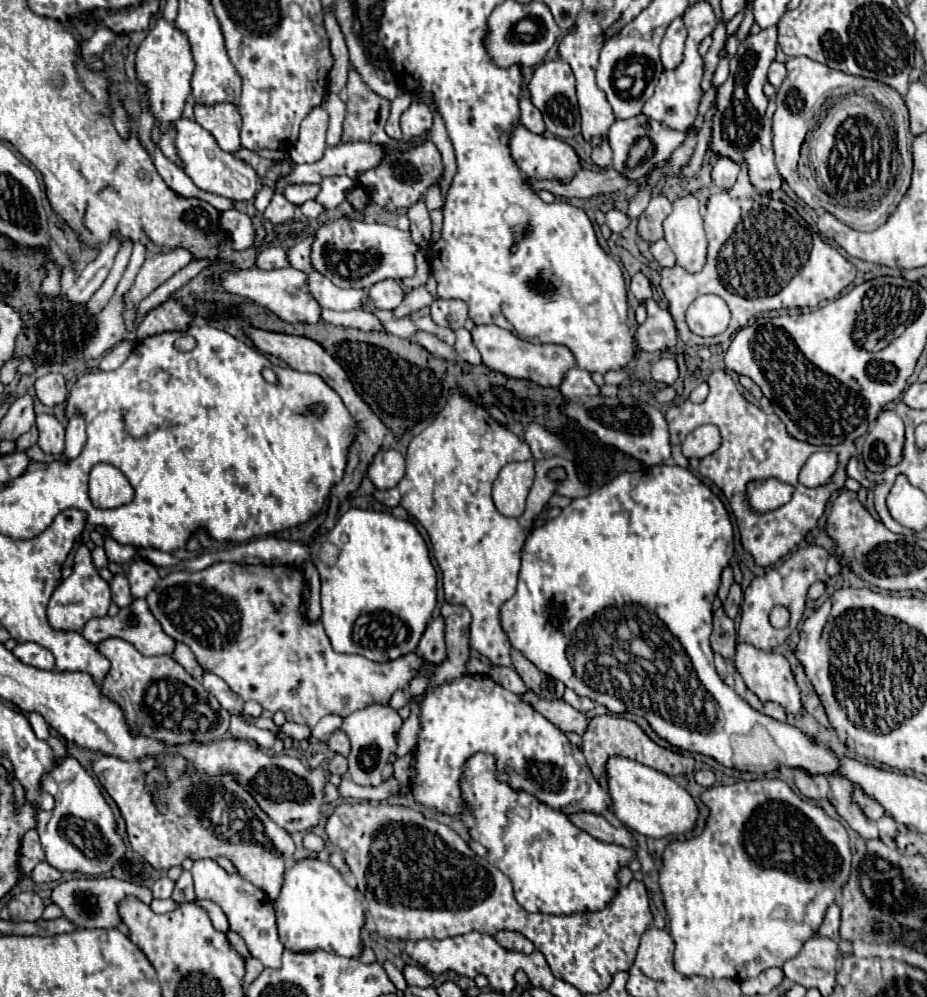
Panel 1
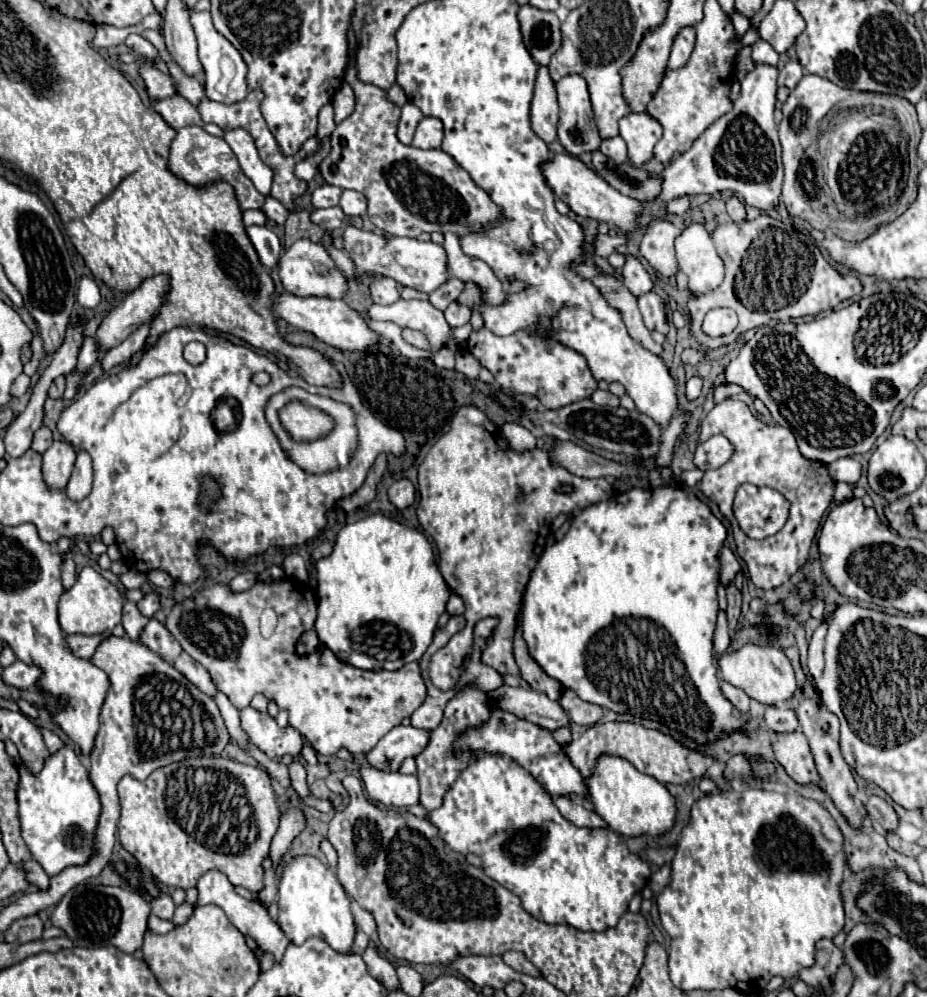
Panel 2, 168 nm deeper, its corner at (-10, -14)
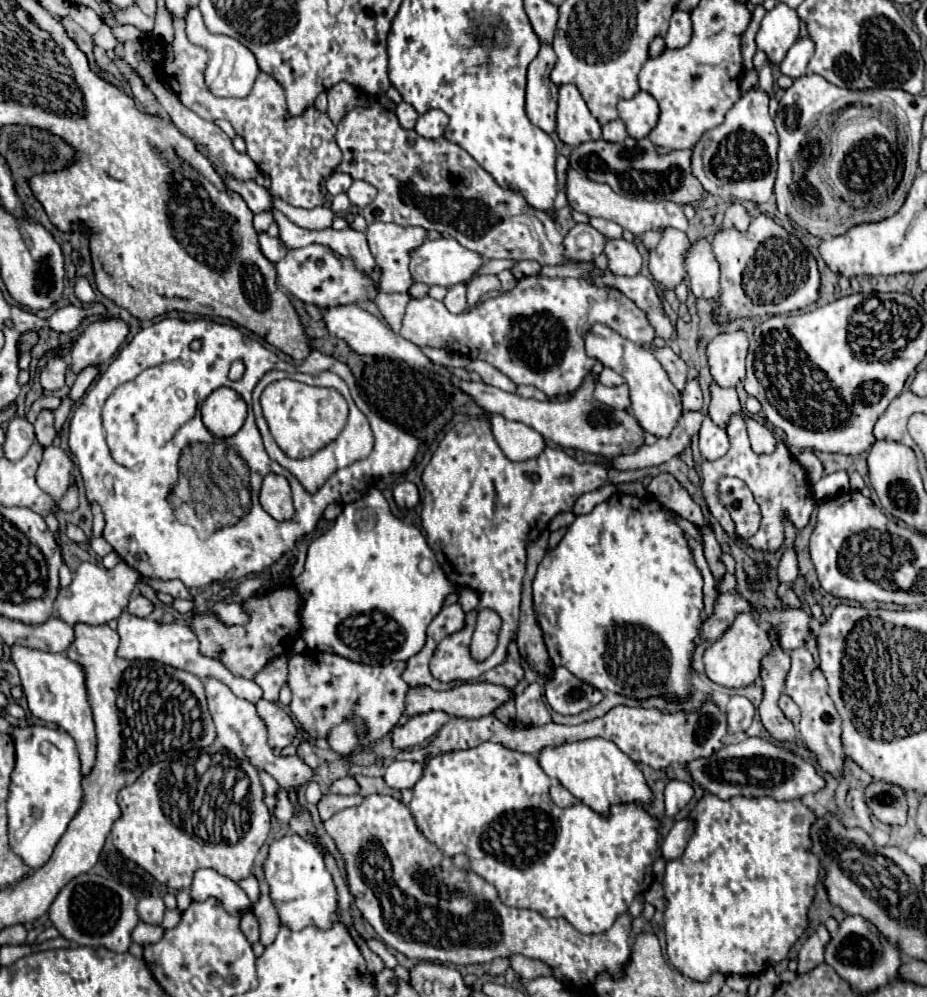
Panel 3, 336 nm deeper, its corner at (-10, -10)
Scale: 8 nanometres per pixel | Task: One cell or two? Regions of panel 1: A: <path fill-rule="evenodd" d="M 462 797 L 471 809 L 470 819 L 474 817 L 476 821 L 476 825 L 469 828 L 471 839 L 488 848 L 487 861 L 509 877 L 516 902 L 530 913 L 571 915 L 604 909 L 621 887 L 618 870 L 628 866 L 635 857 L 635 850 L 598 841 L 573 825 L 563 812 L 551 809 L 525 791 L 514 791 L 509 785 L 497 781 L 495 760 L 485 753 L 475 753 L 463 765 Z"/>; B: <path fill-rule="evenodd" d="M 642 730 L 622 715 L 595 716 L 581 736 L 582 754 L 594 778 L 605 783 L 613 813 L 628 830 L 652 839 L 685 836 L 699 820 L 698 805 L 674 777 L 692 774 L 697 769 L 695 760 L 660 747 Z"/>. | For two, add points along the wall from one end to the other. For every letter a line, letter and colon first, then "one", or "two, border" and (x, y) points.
A: one
B: two, border (673, 778), (659, 770), (620, 755), (612, 756), (605, 763), (605, 782)

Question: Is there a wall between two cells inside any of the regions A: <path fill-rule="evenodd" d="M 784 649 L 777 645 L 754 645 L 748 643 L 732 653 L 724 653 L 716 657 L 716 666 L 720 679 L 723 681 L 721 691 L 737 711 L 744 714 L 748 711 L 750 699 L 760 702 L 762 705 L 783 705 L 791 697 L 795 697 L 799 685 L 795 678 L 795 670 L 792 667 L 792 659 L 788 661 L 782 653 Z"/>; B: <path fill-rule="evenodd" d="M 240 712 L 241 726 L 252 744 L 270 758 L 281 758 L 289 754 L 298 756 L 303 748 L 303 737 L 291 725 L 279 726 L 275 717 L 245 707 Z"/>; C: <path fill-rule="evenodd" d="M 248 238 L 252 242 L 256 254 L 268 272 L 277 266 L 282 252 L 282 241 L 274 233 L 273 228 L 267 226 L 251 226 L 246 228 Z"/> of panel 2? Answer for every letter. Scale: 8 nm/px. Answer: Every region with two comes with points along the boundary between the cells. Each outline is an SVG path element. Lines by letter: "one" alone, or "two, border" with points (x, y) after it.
A: two, border (723, 682), (729, 682), (733, 686), (740, 688), (750, 698)
B: one
C: one

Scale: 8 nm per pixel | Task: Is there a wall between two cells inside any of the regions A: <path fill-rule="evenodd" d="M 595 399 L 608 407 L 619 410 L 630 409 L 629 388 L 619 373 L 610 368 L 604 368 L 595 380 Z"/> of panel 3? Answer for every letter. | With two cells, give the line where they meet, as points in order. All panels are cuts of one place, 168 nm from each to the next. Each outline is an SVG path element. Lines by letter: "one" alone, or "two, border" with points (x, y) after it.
A: two, border (596, 379), (606, 386), (624, 384)

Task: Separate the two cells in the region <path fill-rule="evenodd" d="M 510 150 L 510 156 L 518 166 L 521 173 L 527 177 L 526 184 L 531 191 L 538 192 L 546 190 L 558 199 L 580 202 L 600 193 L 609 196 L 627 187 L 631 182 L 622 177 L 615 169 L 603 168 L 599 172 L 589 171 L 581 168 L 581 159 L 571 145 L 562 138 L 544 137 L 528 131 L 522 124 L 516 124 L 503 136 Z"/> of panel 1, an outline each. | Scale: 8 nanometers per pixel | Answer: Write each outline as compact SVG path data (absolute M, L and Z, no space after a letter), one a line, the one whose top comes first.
M518 123L503 136L503 140L507 142L514 163L527 178L559 179L564 182L574 177L581 168L581 159L578 158L575 149L562 138L536 135Z
M580 168L574 177L568 181L559 179L526 179L526 184L531 191L546 190L558 199L580 202L600 193L609 196L627 187L631 182L622 177L615 169L603 168L599 172Z

